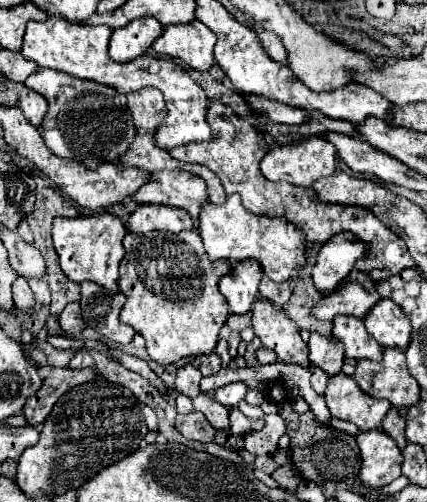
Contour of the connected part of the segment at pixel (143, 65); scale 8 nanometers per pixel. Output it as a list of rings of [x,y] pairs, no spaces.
[[[49,17],[47,21],[29,21],[25,39],[23,39],[23,57],[35,61],[39,67],[49,67],[55,71],[69,73],[79,79],[91,79],[97,83],[105,83],[115,87],[121,93],[133,93],[141,87],[157,87],[165,95],[165,103],[171,109],[165,121],[159,127],[157,143],[163,149],[173,149],[187,145],[191,141],[211,141],[211,127],[207,123],[207,109],[209,99],[205,91],[189,77],[189,73],[173,61],[161,57],[139,55],[133,61],[117,63],[107,55],[111,29],[107,25],[83,25],[83,23],[69,23],[63,17]]]

